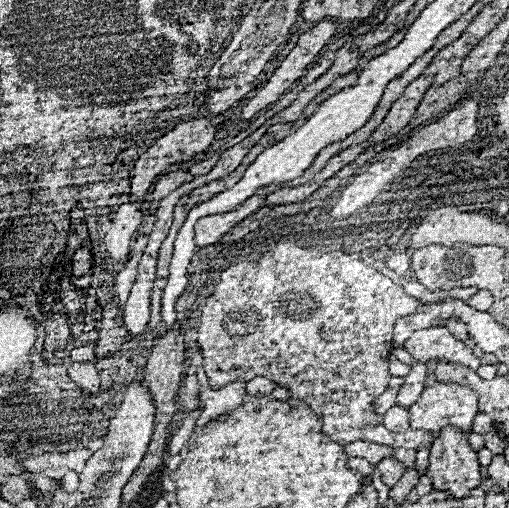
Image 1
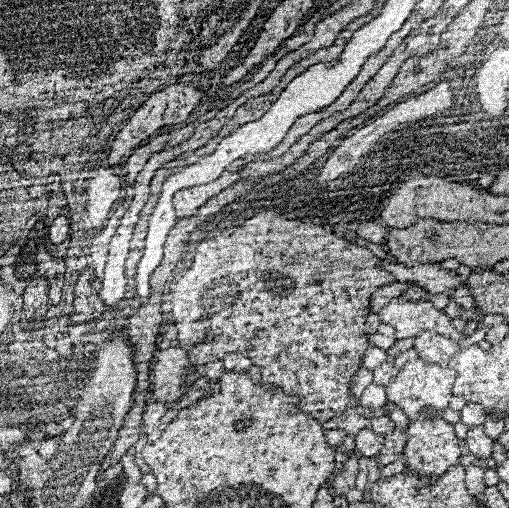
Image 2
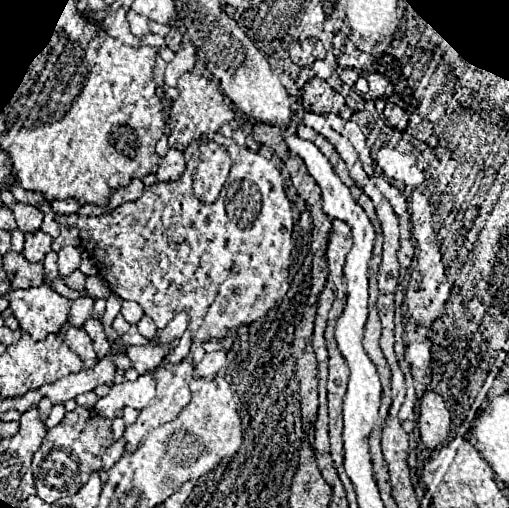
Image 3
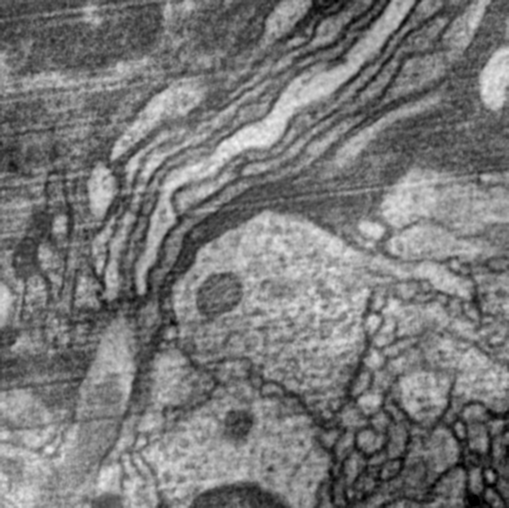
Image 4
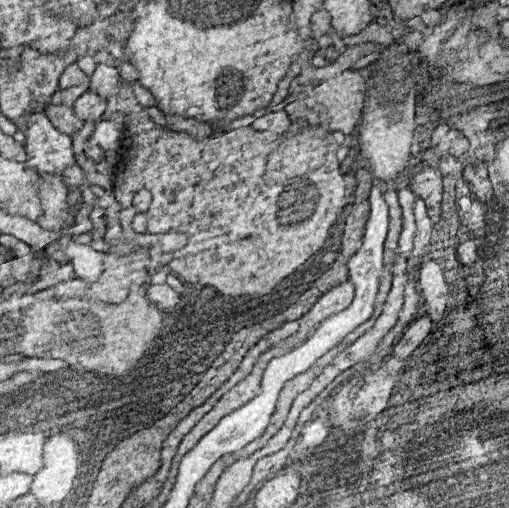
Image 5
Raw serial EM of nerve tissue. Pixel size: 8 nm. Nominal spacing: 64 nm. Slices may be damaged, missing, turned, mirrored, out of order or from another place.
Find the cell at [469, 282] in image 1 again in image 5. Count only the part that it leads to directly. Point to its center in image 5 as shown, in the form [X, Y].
[119, 268]

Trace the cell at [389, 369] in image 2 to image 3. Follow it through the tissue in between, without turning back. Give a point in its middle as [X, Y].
[76, 281]

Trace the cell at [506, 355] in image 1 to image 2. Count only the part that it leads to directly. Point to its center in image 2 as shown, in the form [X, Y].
[495, 334]

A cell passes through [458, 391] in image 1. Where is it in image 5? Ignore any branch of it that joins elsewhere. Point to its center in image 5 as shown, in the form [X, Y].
[50, 151]

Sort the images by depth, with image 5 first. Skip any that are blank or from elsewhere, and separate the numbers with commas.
5, 3, 4, 2, 1

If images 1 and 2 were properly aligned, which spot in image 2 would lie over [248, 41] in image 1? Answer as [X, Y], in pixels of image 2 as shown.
[225, 15]

